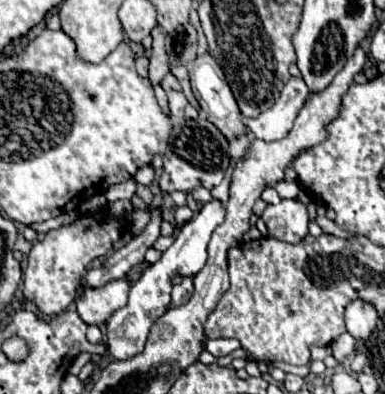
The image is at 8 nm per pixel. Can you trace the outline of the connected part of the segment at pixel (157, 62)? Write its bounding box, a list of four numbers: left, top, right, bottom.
[148,28,171,86]

